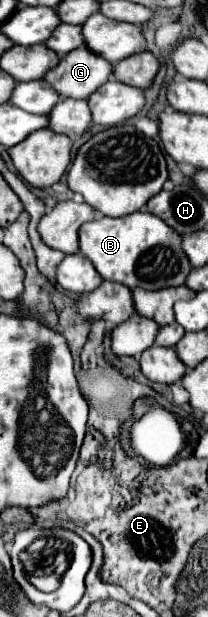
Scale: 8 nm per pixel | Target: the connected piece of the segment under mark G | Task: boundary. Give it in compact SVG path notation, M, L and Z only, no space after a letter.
M81 46L65 56L61 62L45 76L45 80L63 96L63 98L87 98L101 84L105 84L113 74L113 64L105 58L89 52Z

